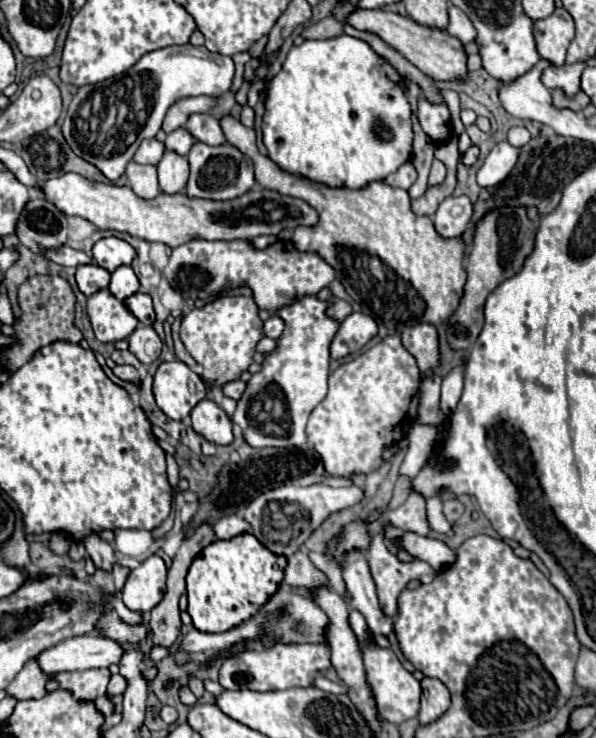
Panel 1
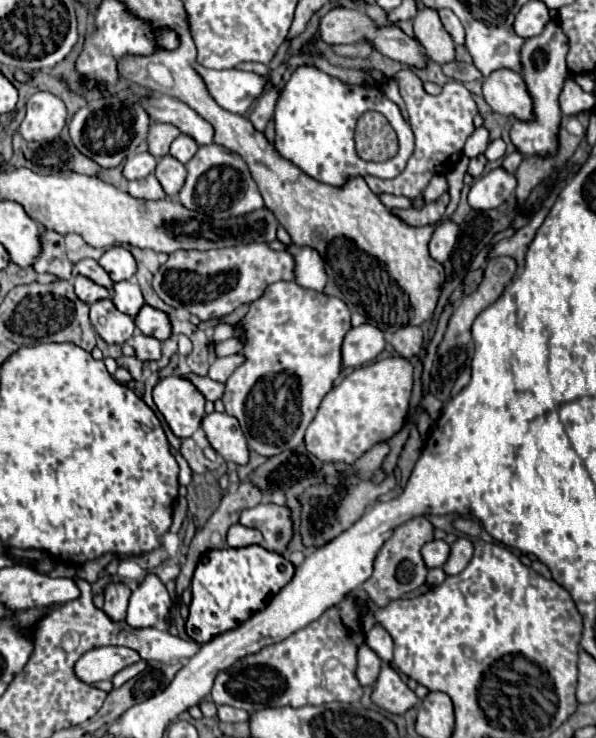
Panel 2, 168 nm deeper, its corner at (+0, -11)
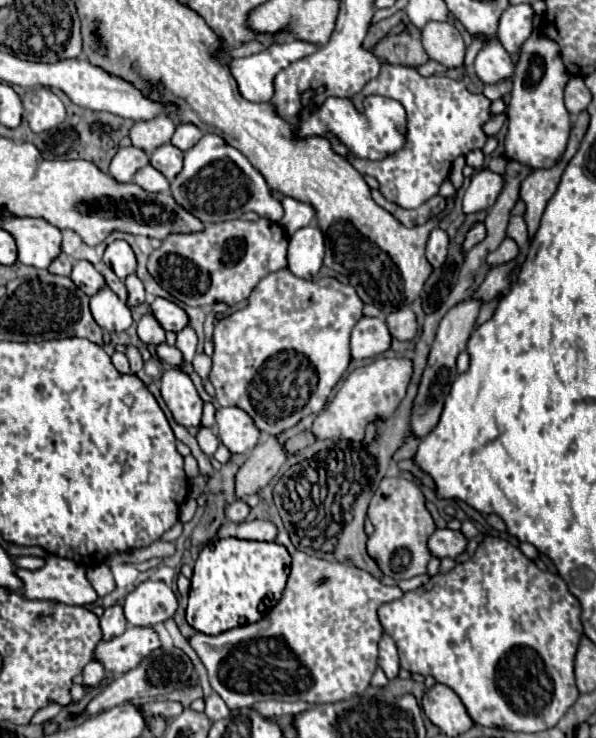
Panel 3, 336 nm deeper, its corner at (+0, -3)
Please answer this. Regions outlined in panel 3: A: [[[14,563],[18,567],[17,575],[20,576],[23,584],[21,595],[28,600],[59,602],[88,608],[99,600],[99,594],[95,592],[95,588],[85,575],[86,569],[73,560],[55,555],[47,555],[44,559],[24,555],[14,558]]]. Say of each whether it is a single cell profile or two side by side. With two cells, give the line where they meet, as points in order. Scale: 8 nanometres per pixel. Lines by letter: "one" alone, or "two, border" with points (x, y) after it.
A: two, border (44, 559), (44, 564), (38, 569), (18, 569)

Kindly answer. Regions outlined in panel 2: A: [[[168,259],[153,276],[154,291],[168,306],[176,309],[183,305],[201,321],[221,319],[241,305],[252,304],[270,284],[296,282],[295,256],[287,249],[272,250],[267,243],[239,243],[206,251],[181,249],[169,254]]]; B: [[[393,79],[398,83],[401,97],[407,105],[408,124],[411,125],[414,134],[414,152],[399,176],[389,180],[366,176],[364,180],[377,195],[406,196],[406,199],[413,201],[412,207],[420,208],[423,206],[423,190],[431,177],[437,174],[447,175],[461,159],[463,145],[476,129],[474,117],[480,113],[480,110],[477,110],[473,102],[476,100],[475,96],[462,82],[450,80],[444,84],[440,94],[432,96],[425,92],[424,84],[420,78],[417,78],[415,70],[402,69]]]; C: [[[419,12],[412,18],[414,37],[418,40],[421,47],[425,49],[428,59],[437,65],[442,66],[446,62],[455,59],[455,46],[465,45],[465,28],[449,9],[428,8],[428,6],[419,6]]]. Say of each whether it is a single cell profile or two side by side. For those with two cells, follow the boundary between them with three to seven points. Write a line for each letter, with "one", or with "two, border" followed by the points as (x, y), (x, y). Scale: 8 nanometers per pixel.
A: one
B: one
C: two, border (438, 9), (437, 15), (442, 26), (456, 44)

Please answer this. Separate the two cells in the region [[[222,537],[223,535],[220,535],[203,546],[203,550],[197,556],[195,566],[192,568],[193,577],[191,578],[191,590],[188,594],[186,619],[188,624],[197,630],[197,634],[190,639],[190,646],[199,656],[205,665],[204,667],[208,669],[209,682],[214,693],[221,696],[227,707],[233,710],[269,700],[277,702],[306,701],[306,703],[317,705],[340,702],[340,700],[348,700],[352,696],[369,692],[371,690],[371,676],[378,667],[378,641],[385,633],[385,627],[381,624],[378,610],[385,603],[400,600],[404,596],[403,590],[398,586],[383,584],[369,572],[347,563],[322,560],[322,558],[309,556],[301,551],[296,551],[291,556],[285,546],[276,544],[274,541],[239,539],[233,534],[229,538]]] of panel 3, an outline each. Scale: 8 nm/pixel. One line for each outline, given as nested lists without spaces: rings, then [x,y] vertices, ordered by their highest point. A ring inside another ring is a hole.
[[[229,538],[211,540],[199,552],[191,578],[186,619],[192,628],[207,635],[222,634],[258,622],[279,602],[285,589],[292,556],[276,542]]]
[[[296,551],[295,554],[292,555],[290,574],[283,594],[274,608],[266,612],[264,618],[261,618],[258,622],[246,624],[234,630],[227,630],[227,632],[222,632],[222,634],[217,635],[207,635],[197,631],[197,634],[190,639],[190,646],[196,652],[197,656],[199,656],[199,659],[205,665],[204,667],[208,669],[209,682],[214,693],[221,696],[230,710],[238,707],[252,706],[269,700],[275,700],[277,702],[306,701],[306,703],[312,703],[312,705],[340,702],[340,700],[348,700],[351,699],[352,696],[371,690],[371,676],[373,676],[378,667],[378,641],[380,641],[380,638],[383,637],[385,633],[385,627],[381,624],[378,610],[380,610],[381,605],[393,602],[393,600],[400,600],[403,596],[404,593],[401,588],[394,585],[389,586],[383,584],[383,582],[375,579],[372,574],[369,574],[369,572],[365,570],[355,568],[355,566],[347,563],[343,564],[336,561],[322,560],[322,558],[309,556],[309,554],[305,554],[305,552]]]

